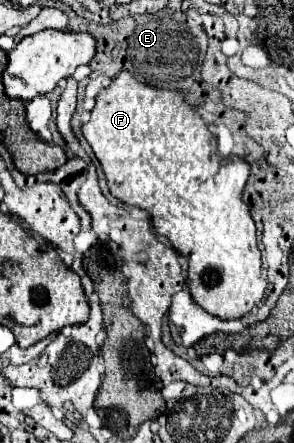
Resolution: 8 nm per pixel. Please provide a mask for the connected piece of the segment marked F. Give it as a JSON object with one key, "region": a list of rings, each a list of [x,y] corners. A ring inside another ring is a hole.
{"region":[[[120,71],[96,97],[96,107],[90,121],[82,125],[82,133],[106,173],[110,193],[122,203],[148,211],[154,229],[188,257],[188,289],[204,311],[220,319],[240,319],[262,301],[268,283],[262,279],[256,225],[250,207],[242,199],[250,165],[236,155],[218,155],[216,139],[210,135],[206,121],[194,111],[194,105],[186,101],[182,91],[158,89],[138,81],[128,71]]]}

